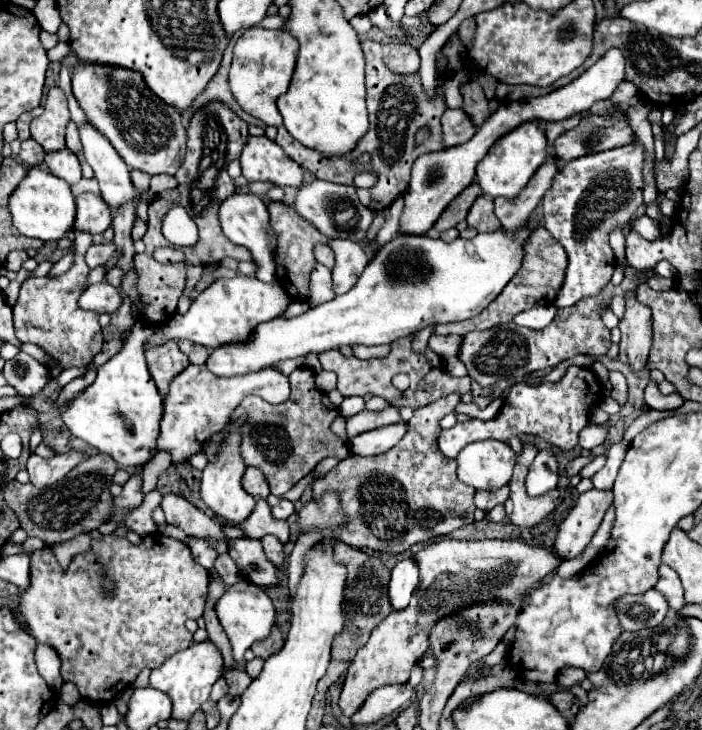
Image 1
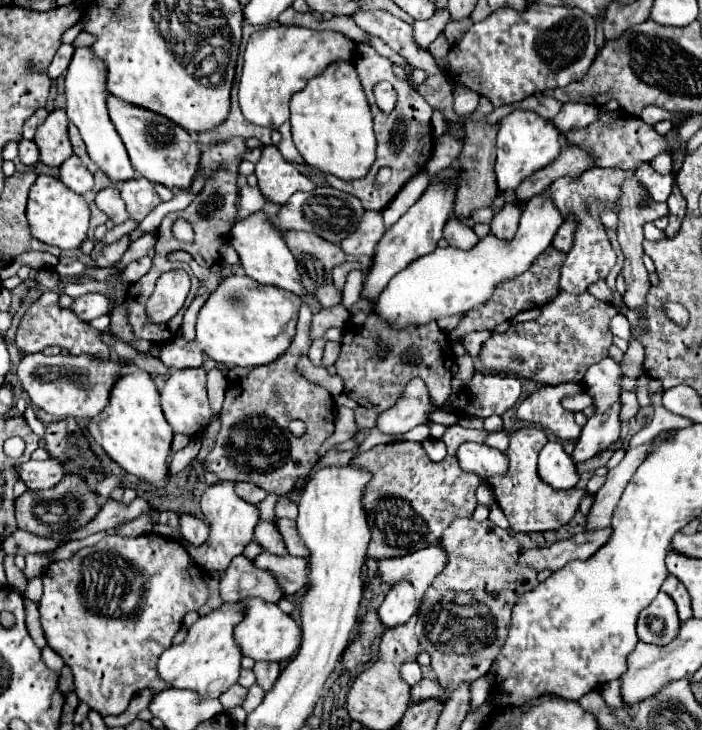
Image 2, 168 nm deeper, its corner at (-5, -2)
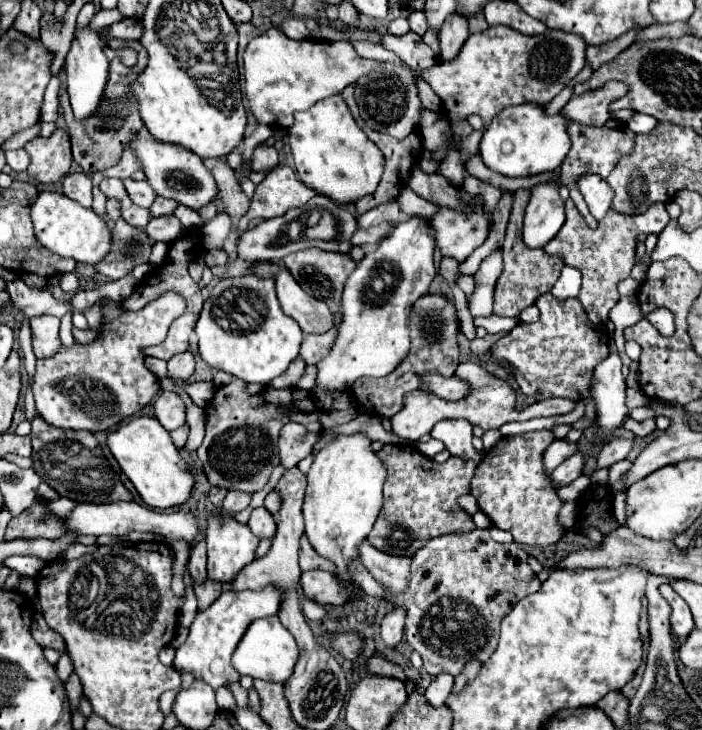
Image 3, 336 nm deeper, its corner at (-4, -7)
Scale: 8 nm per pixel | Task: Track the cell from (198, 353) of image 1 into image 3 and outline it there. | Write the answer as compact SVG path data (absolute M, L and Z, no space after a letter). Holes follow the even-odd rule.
M183 351L183 353L175 353L169 361L167 361L167 375L169 377L177 377L177 379L189 379L195 371L195 359L193 353Z

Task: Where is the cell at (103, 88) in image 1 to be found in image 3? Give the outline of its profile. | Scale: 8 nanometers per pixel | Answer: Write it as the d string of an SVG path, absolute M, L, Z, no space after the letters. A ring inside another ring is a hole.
M145 131L137 133L131 139L129 149L135 153L139 163L143 165L143 173L157 195L173 199L191 209L201 209L203 205L215 201L215 197L217 197L215 179L203 165L203 159L199 155L195 155L193 151L179 147L177 143L161 143L157 139L149 137Z

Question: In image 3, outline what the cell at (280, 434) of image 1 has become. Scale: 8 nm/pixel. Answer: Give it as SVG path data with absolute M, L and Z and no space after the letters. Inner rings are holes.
M235 379L215 391L213 401L205 409L207 433L203 445L197 449L197 455L211 485L257 493L267 485L273 469L281 465L277 447L281 427L289 421L297 421L303 423L309 431L319 433L323 429L319 421L321 409L317 407L315 415L315 399L309 391L303 389L275 389L267 385L263 391L251 395L245 387L247 383L243 379Z

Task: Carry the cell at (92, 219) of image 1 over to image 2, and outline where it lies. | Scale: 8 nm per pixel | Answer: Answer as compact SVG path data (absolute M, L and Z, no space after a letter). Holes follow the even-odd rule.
M108 186L104 190L100 190L96 194L96 204L100 206L100 210L114 222L114 224L122 224L128 220L128 212L124 206L124 200L120 198L120 190L116 186Z

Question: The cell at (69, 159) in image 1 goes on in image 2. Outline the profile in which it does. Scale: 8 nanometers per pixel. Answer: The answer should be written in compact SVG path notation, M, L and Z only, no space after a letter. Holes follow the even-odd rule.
M78 156L68 158L62 166L60 166L60 180L74 190L76 194L86 194L88 190L92 190L94 186L94 176L86 170L86 166L80 162Z

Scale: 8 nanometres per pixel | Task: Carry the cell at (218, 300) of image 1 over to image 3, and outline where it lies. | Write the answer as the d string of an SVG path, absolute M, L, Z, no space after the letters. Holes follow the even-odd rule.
M243 275L221 279L195 325L199 337L199 355L213 367L231 373L247 383L269 383L279 377L299 355L303 331L295 319L283 313L271 279Z

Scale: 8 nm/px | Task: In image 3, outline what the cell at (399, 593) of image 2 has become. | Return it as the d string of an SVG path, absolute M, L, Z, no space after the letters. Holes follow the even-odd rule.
M395 607L381 619L381 637L389 647L395 647L405 633L405 617L407 611L403 607Z

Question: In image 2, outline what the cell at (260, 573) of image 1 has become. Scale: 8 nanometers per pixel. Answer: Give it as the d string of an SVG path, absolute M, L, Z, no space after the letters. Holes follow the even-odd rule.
M266 550L254 560L256 566L270 570L278 582L284 586L288 596L304 594L304 586L308 586L308 558L296 556L276 556Z

